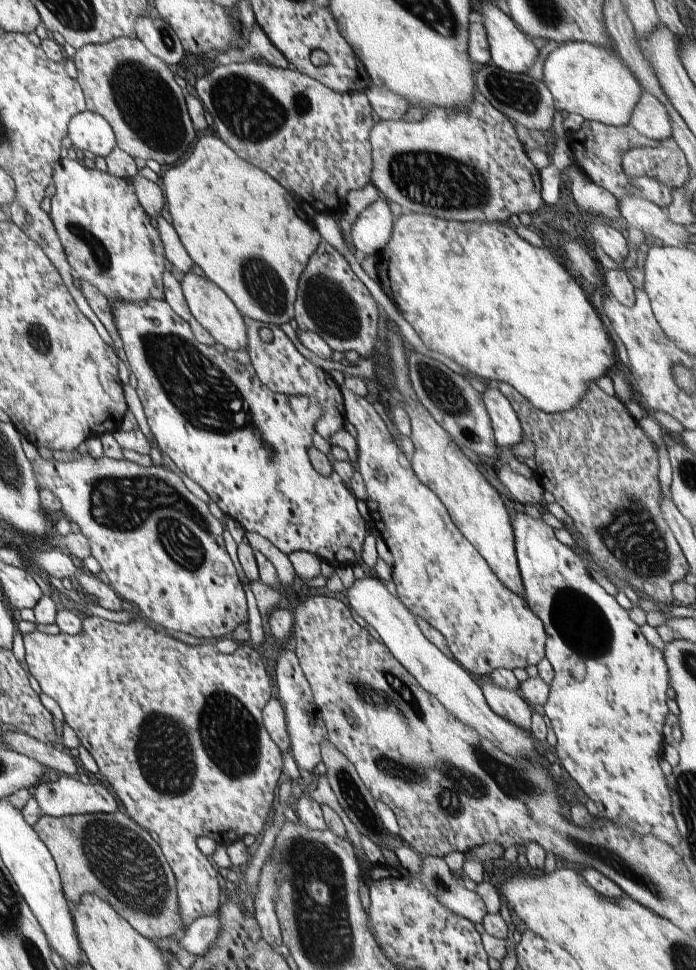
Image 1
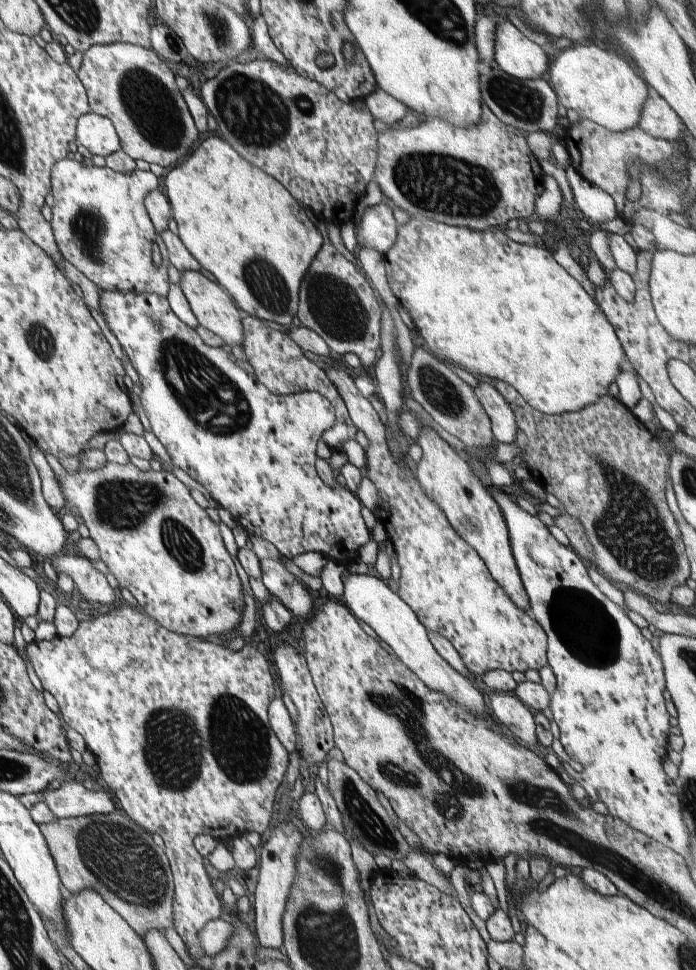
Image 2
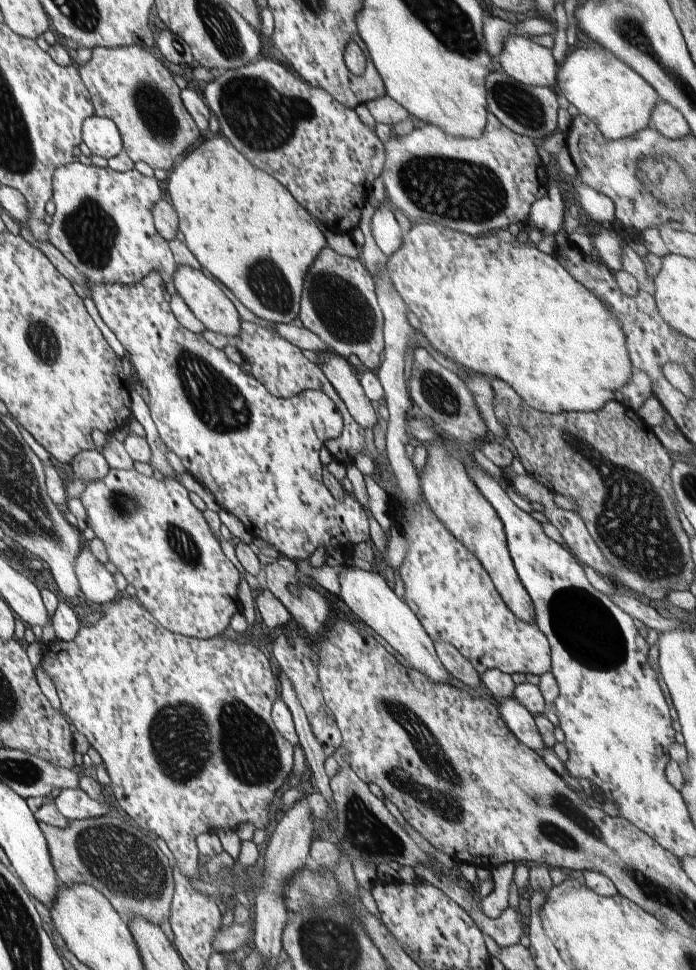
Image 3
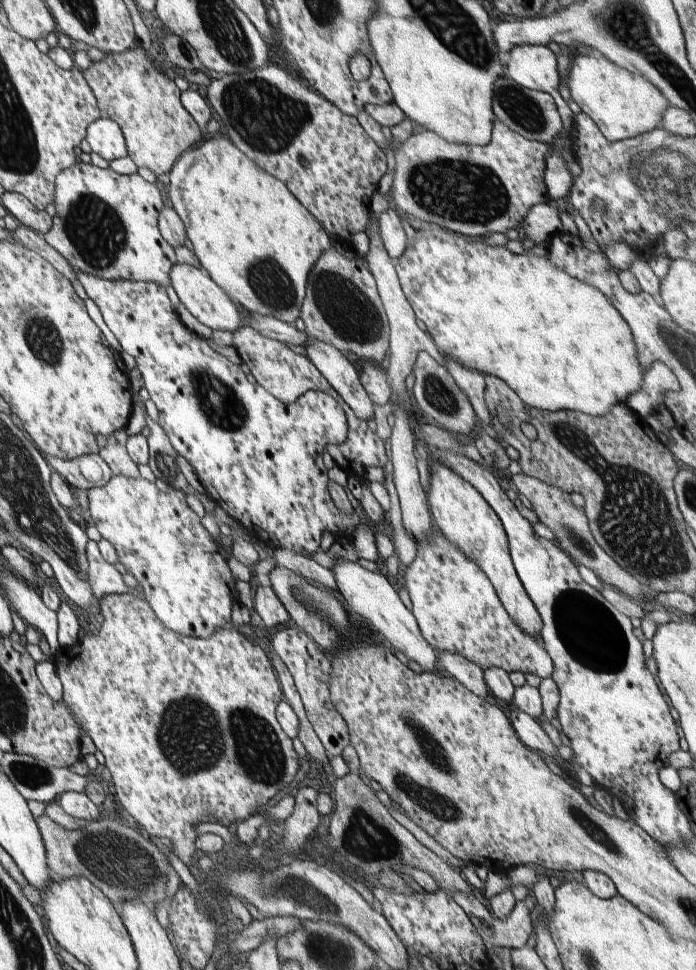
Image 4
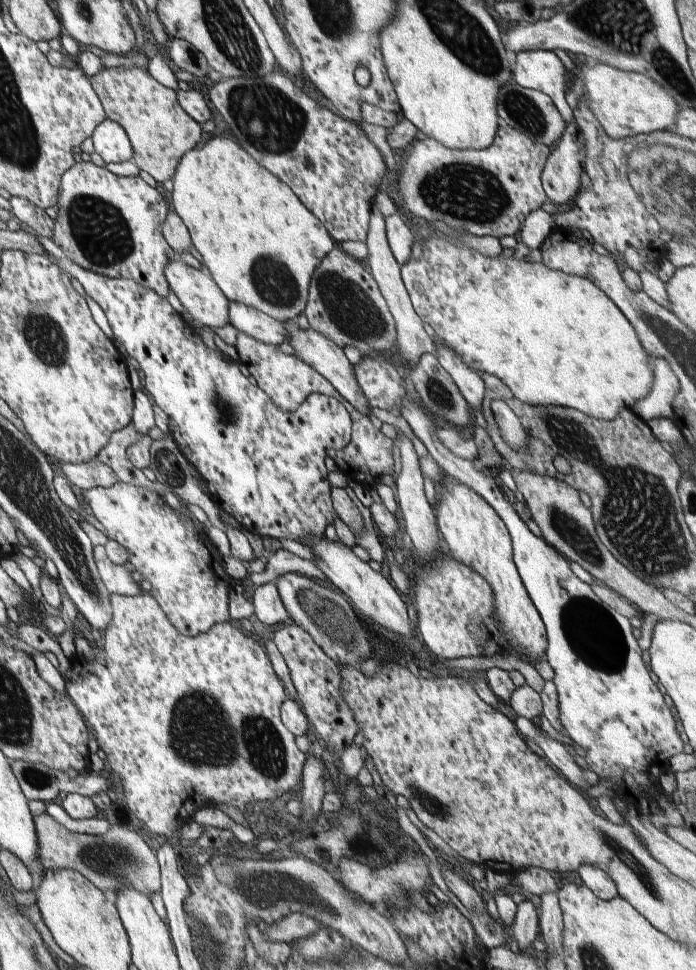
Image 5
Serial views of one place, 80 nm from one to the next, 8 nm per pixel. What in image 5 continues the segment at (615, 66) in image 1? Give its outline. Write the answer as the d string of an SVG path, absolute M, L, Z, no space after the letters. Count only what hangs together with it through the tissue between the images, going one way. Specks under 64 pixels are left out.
M585 63L581 70L578 76L584 81L582 97L610 137L628 138L640 133L666 131L676 122L680 110L676 99L648 75L623 71L604 63L594 68Z

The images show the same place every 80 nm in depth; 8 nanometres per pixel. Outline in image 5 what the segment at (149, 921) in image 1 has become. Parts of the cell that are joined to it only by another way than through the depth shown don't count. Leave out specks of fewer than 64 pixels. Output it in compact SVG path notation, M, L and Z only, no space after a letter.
M48 813L33 816L35 824L39 861L48 870L72 869L82 873L96 888L113 898L117 892L124 887L138 889L141 893L148 895L160 892L161 887L161 868L157 855L150 848L150 844L143 840L141 836L125 825L112 825L113 828L105 835L87 835L86 833L73 833L58 823Z

